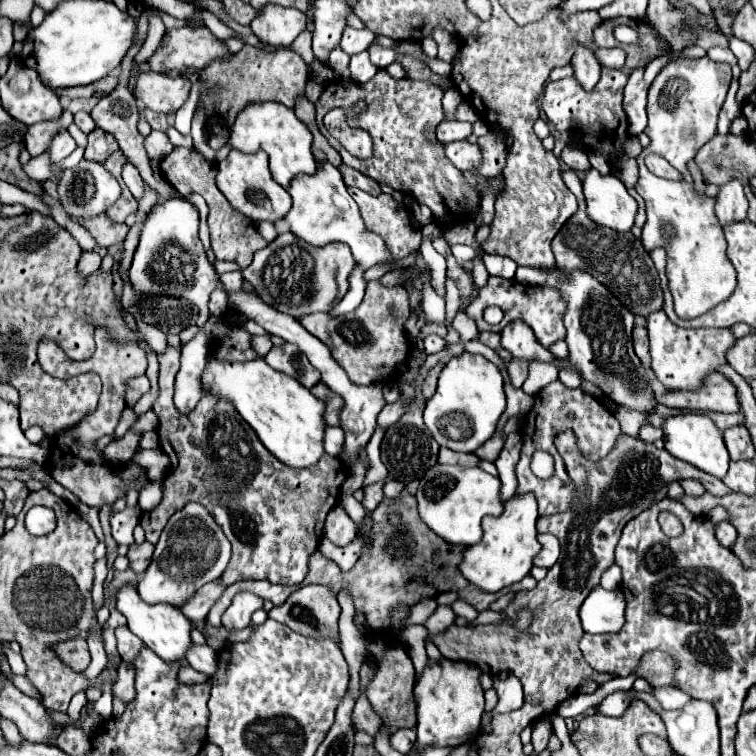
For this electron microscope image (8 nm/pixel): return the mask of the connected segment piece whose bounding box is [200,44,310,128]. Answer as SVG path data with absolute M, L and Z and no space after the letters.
M244 46L236 56L232 54L228 60L216 60L206 70L200 72L200 78L206 80L206 86L202 90L208 92L214 86L222 88L222 102L220 102L220 118L228 128L234 126L236 116L248 106L248 104L262 104L262 102L280 102L286 108L294 108L296 100L304 98L308 76L308 66L304 60L290 48L266 52L262 48Z

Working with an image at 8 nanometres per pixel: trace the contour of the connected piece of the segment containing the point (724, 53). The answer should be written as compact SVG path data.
M712 46L708 50L708 58L716 60L716 62L728 62L728 64L736 64L736 56L732 54L732 50L728 46Z

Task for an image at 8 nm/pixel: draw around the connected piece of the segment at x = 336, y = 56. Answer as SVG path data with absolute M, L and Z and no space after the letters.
M336 46L336 48L330 52L328 62L330 62L330 66L334 68L334 72L336 72L336 80L338 80L338 82L342 82L342 84L350 82L350 72L348 72L350 56L348 56L340 46Z

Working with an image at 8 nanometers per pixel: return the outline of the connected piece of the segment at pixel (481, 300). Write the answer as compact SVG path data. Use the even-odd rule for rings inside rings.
M490 278L488 284L484 288L480 288L480 294L478 298L466 308L468 316L476 320L478 324L478 330L490 330L490 332L502 332L504 326L510 324L510 320L522 320L526 322L532 330L534 330L534 336L536 340L542 344L542 346L552 346L556 340L562 340L564 338L564 324L560 320L560 316L564 314L564 300L560 300L560 294L558 292L552 292L552 288L540 288L540 286L524 286L520 284L518 280L504 280L504 278ZM488 306L500 306L502 312L504 312L504 318L500 324L492 326L488 324L482 314Z

